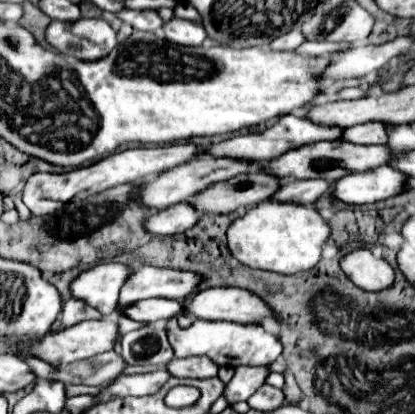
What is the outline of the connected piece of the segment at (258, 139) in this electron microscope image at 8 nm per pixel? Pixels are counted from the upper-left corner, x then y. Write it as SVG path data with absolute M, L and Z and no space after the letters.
M287 114L281 116L277 124L273 124L271 128L259 132L259 134L247 134L247 136L235 136L223 142L215 142L209 144L203 154L211 154L215 158L233 158L233 160L247 160L247 162L255 162L255 164L265 164L265 160L277 158L281 154L285 154L287 150L299 148L303 144L309 142L319 142L319 140L337 140L343 134L343 128L325 128L319 124L309 122L303 116L295 116L295 114Z

